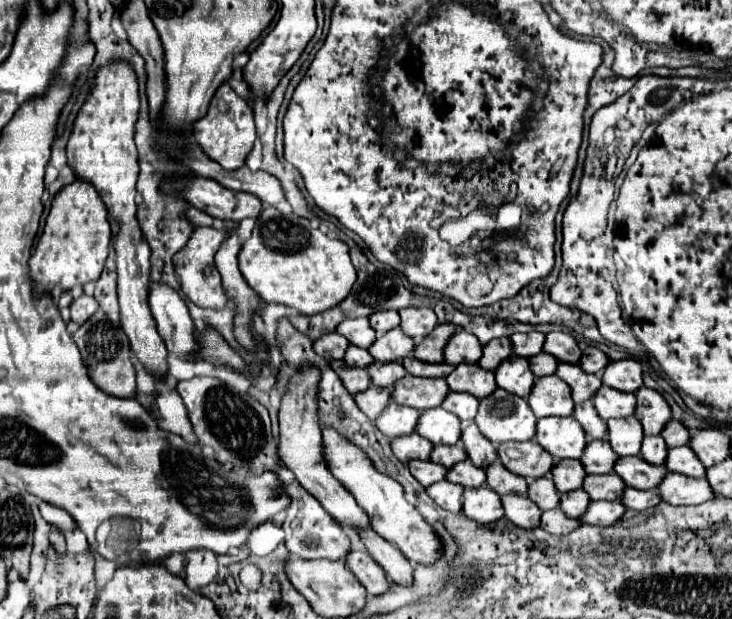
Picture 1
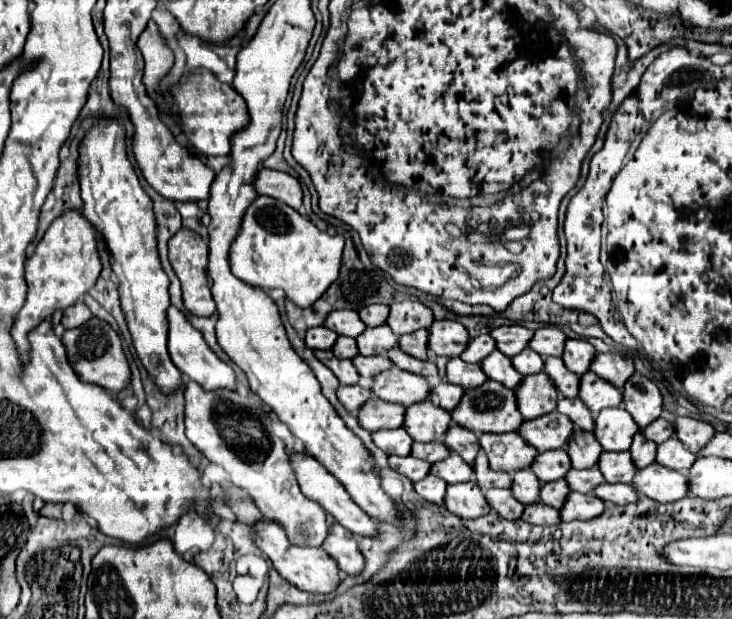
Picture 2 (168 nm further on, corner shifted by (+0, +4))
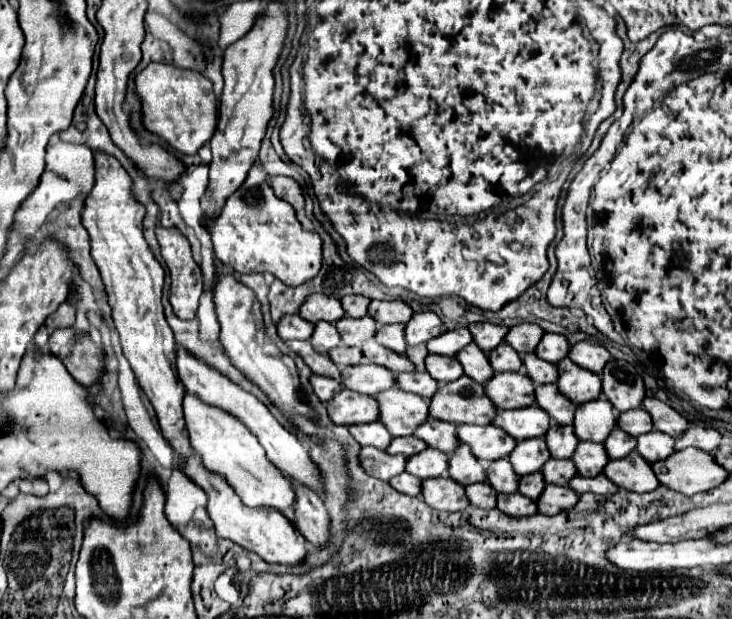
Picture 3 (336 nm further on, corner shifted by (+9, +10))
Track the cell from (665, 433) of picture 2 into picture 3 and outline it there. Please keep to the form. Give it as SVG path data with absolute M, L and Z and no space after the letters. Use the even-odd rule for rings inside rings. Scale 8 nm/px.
M635 408L635 410L619 414L617 426L621 430L625 430L627 434L631 434L631 436L637 438L637 436L647 434L647 432L653 430L653 420L651 420L649 412L645 412L645 408Z

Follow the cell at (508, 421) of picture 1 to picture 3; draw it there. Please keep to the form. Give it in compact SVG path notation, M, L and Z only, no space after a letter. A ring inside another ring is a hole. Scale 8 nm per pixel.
M461 376L451 384L441 384L429 404L431 418L455 424L487 426L493 422L495 414L497 408L489 404L483 384L469 380L469 376Z

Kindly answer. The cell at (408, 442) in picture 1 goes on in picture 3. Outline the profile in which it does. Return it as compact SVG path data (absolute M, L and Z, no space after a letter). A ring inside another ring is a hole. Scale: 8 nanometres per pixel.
M381 422L355 424L355 426L349 426L349 432L361 446L375 446L375 448L381 448L381 450L387 450L387 446L393 440L389 436L389 430Z

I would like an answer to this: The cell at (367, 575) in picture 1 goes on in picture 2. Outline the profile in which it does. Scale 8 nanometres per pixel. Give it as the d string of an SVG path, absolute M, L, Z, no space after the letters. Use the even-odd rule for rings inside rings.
M334 522L330 526L330 532L326 536L326 540L322 542L322 548L336 560L338 568L346 574L358 576L364 568L364 556L358 548L356 536L346 530L344 526L340 526L338 522Z

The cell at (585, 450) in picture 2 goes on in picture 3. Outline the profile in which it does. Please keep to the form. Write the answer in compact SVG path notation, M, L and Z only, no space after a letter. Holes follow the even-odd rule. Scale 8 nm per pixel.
M553 424L545 434L547 448L553 458L571 458L577 448L577 436L573 436L573 426Z

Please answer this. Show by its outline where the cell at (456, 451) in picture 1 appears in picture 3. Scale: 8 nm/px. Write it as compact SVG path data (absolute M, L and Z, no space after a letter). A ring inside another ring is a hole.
M403 436L403 438L393 438L387 452L389 454L403 454L409 458L409 456L415 456L417 452L423 452L425 448L427 448L425 440L421 440L417 436Z

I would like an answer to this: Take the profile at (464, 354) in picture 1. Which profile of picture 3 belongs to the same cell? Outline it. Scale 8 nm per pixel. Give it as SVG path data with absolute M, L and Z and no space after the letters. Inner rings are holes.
M421 312L415 314L407 324L405 324L405 338L409 346L425 344L441 334L447 332L447 326L441 322L441 318L435 312Z

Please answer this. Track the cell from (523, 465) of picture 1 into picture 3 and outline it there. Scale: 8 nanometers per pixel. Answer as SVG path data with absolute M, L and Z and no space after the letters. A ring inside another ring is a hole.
M495 424L489 426L457 426L457 436L461 442L469 444L471 452L477 460L501 460L501 456L509 456L517 446L517 440L507 432L501 432Z

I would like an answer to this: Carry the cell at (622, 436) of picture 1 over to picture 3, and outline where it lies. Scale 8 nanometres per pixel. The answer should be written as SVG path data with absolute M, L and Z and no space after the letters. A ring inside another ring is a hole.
M599 398L579 404L575 412L575 436L589 442L605 442L605 436L617 426L617 412L609 400Z

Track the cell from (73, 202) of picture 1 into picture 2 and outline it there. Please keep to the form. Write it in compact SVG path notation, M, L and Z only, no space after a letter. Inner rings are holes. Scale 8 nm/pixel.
M64 212L58 220L50 224L44 238L36 246L34 254L26 260L26 282L28 294L22 310L16 314L12 324L12 340L18 348L22 364L28 362L30 342L28 334L42 320L48 320L56 310L64 310L78 302L98 280L102 270L102 262L96 250L96 232L90 222L82 216L82 212Z

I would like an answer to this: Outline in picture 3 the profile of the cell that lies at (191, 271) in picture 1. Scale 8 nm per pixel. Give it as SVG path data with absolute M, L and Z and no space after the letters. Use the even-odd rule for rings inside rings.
M159 224L155 234L157 234L159 246L161 246L161 256L163 256L167 268L171 272L171 296L169 296L169 302L173 306L173 312L181 320L191 320L191 318L195 318L195 312L199 308L199 298L201 298L201 292L203 292L201 268L193 260L191 244L189 244L189 240L177 228L165 228L165 226Z

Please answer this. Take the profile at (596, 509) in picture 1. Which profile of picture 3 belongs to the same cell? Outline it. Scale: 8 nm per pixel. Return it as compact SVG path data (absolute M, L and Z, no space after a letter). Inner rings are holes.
M547 484L545 492L541 494L541 500L537 500L537 504L539 504L541 514L553 516L567 508L573 508L573 504L577 504L577 500L579 500L579 494L573 492L573 488L569 488L569 486L557 488L555 484Z

